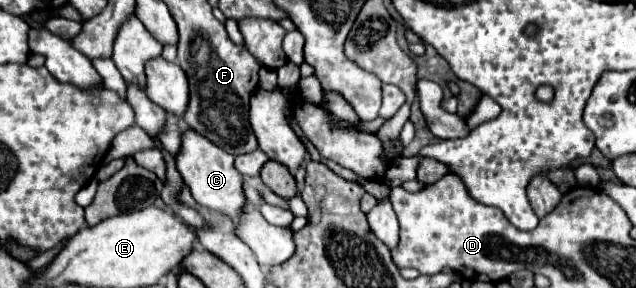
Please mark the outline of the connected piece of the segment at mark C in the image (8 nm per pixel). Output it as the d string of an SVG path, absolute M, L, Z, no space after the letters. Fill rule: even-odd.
M186 128L182 134L182 146L176 154L176 168L192 190L192 196L198 204L220 210L230 218L236 218L246 206L246 198L242 194L242 176L234 168L234 156L226 154L220 146L210 142L206 136L194 132L192 128Z

